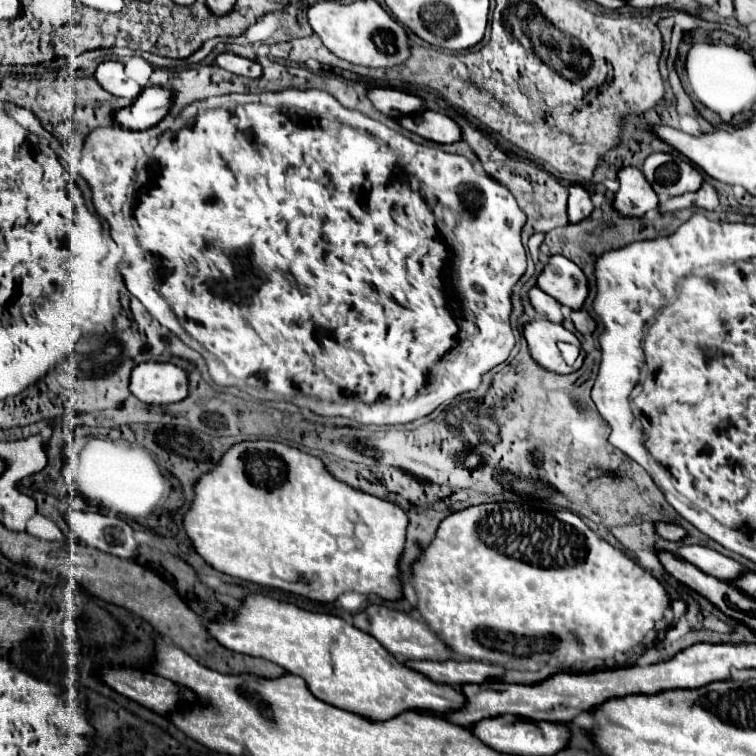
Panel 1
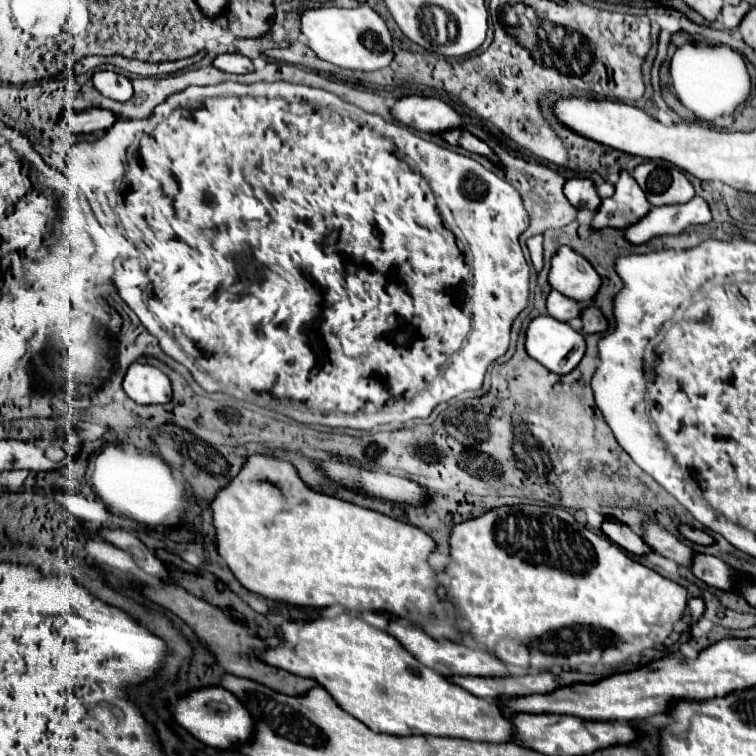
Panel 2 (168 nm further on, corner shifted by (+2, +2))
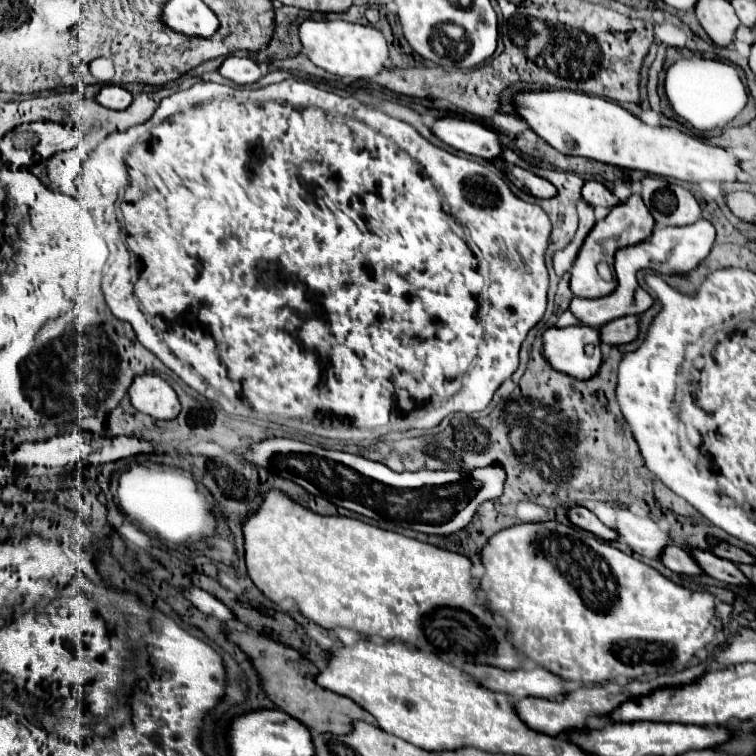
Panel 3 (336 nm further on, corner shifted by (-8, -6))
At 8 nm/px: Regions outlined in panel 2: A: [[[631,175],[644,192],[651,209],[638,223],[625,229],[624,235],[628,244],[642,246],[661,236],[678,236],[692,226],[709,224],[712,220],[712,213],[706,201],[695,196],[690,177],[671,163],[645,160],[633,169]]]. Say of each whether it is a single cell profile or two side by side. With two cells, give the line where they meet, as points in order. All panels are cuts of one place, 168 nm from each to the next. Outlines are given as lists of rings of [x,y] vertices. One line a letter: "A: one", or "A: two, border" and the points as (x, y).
A: two, border (695, 196), (678, 205), (663, 205), (651, 208)

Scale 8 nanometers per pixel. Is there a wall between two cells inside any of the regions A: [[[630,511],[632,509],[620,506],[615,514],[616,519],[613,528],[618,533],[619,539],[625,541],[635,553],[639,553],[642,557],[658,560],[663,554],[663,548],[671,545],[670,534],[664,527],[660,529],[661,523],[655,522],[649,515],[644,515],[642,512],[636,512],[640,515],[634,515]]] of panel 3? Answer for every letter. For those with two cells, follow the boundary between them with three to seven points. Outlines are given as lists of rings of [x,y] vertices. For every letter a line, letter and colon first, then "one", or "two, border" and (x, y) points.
A: one

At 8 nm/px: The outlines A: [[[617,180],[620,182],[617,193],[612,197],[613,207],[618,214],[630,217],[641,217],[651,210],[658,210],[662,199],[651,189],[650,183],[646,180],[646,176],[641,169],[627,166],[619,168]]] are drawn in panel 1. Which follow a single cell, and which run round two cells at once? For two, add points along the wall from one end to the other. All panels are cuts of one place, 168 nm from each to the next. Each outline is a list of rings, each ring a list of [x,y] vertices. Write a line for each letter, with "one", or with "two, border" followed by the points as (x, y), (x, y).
A: one

